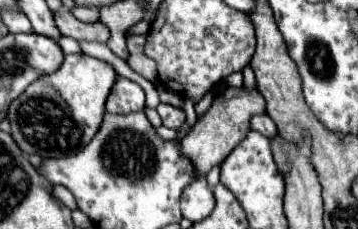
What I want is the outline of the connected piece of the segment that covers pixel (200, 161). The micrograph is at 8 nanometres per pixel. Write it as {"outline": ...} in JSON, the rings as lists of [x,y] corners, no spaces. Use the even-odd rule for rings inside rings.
{"outline":[[[225,89],[213,99],[213,105],[209,111],[197,119],[197,123],[191,127],[191,131],[181,139],[181,153],[193,161],[193,169],[197,169],[197,177],[207,175],[207,171],[215,165],[221,165],[225,157],[233,151],[233,147],[245,139],[249,133],[249,119],[257,113],[265,113],[265,99],[257,89],[245,91],[241,89]]]}

